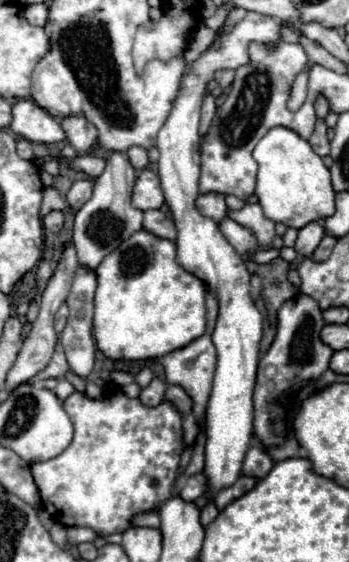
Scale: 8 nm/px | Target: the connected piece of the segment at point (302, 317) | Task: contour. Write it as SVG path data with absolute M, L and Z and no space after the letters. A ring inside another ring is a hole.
M298 294L284 302L278 310L278 334L258 364L258 380L254 390L254 434L260 438L262 446L278 446L284 442L290 422L278 418L278 406L284 406L284 398L304 386L304 382L320 378L328 368L332 348L322 344L320 332L326 326L320 304L306 294Z

